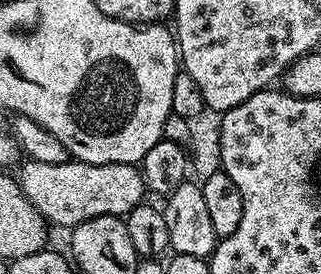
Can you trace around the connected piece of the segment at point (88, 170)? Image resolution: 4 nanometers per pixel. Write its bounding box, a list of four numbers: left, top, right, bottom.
[18,159,145,227]

